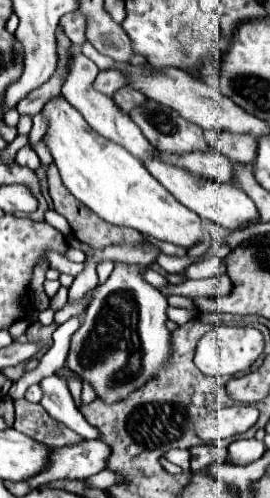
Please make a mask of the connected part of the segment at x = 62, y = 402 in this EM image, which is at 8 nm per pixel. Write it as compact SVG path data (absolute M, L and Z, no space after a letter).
M45 377L41 379L41 389L43 389L43 399L41 405L45 407L45 411L59 423L63 423L65 427L69 427L71 431L75 431L77 435L81 435L83 439L99 439L97 429L93 429L93 425L89 425L85 421L85 417L79 413L67 383L61 377Z

